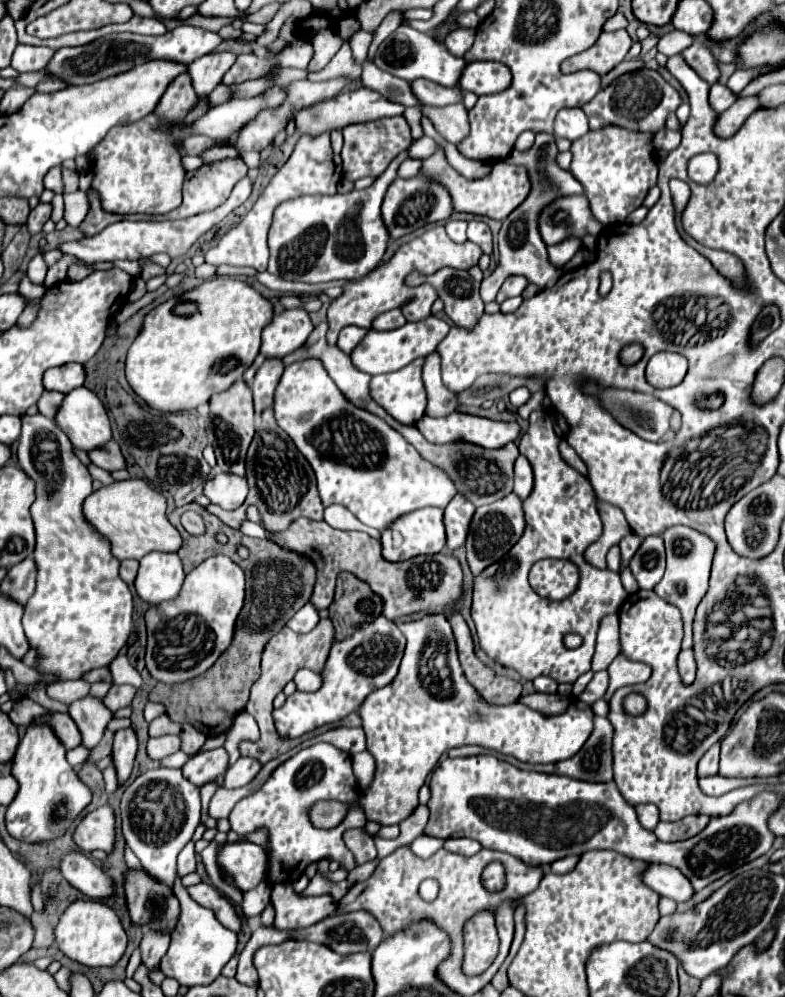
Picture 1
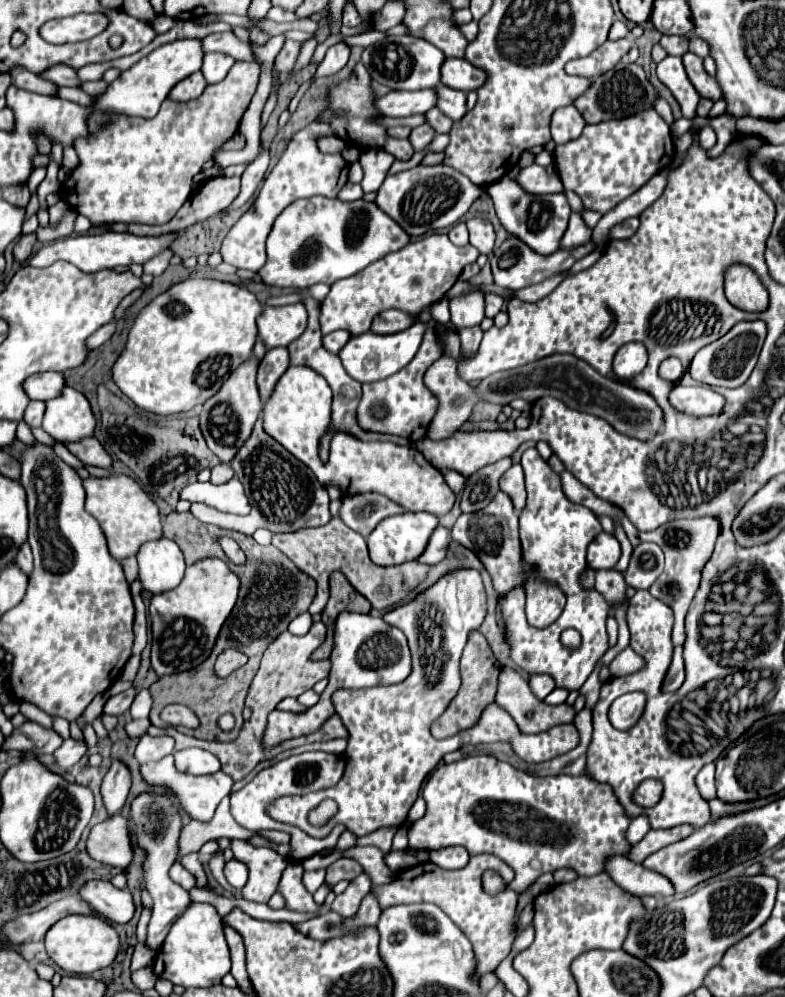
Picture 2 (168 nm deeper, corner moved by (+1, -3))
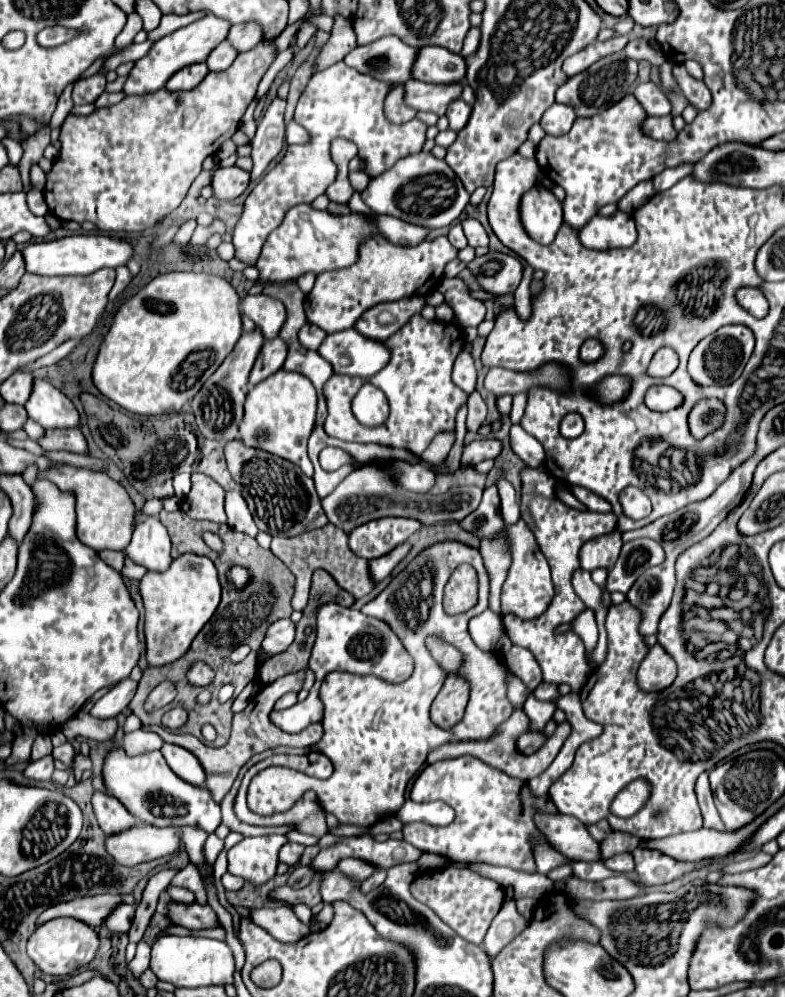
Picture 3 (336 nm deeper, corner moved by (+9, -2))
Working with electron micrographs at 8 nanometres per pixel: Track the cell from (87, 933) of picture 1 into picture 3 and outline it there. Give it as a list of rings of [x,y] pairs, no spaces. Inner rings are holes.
[[[57,917],[53,921],[43,923],[33,931],[27,943],[29,957],[37,963],[37,967],[49,975],[63,977],[73,971],[79,971],[81,967],[89,965],[99,951],[99,935],[93,927],[89,927],[83,921],[77,921],[73,917]]]

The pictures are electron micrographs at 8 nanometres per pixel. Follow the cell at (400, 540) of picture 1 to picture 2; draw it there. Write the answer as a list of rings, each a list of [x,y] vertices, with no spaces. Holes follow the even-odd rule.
[[[405,512],[405,514],[389,516],[381,520],[367,538],[369,556],[379,566],[393,566],[393,564],[403,564],[407,560],[415,560],[425,550],[435,528],[437,528],[437,516],[429,512]]]

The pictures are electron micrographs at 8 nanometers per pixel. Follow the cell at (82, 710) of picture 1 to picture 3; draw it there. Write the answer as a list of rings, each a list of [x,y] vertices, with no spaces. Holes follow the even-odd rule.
[[[45,755],[45,757],[37,759],[37,761],[29,761],[29,765],[25,767],[25,777],[45,781],[45,779],[51,779],[53,771],[55,771],[53,755]]]

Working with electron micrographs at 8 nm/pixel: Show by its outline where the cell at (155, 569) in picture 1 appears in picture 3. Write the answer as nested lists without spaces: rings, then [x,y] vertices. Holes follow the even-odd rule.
[[[147,517],[143,523],[137,523],[125,555],[147,571],[161,573],[171,565],[171,541],[157,517]]]

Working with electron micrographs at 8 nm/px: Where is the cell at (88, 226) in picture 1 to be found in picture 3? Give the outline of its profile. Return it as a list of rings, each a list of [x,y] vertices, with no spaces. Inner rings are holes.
[[[219,167],[213,173],[213,197],[231,201],[239,197],[249,185],[249,173],[239,167]]]

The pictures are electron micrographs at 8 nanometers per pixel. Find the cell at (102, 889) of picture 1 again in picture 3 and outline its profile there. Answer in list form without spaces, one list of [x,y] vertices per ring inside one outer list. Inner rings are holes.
[[[119,903],[117,907],[111,909],[111,913],[107,915],[105,919],[105,927],[113,933],[123,933],[123,931],[129,931],[129,925],[131,925],[131,919],[135,915],[135,907],[133,905],[127,905],[127,903]]]

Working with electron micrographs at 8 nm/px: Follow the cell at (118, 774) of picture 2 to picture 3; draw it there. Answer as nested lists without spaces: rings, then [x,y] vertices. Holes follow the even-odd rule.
[[[95,791],[91,803],[93,803],[95,817],[97,817],[101,829],[105,831],[105,835],[123,831],[125,827],[133,827],[135,817],[125,809],[125,805],[123,805],[121,801],[115,799],[113,795]]]

